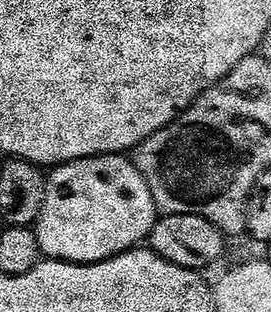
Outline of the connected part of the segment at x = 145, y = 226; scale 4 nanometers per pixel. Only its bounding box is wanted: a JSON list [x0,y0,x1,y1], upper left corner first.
[35,153,158,263]

